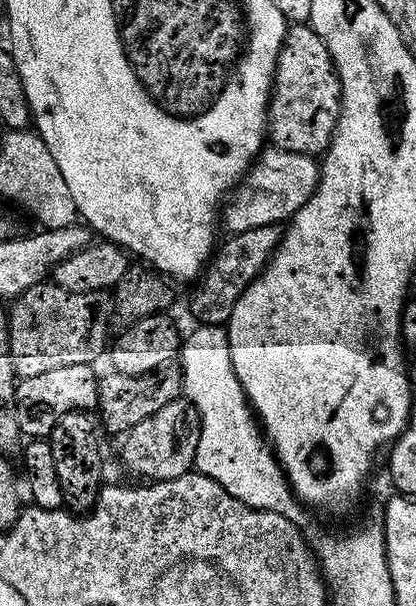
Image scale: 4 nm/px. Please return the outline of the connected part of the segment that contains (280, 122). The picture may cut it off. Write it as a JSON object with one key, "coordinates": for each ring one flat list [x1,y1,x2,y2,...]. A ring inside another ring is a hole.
{"coordinates":[[291,23,275,64,271,95,267,102,266,136,276,149,315,157,327,152,339,125,341,90,339,73,325,43,307,23]]}

